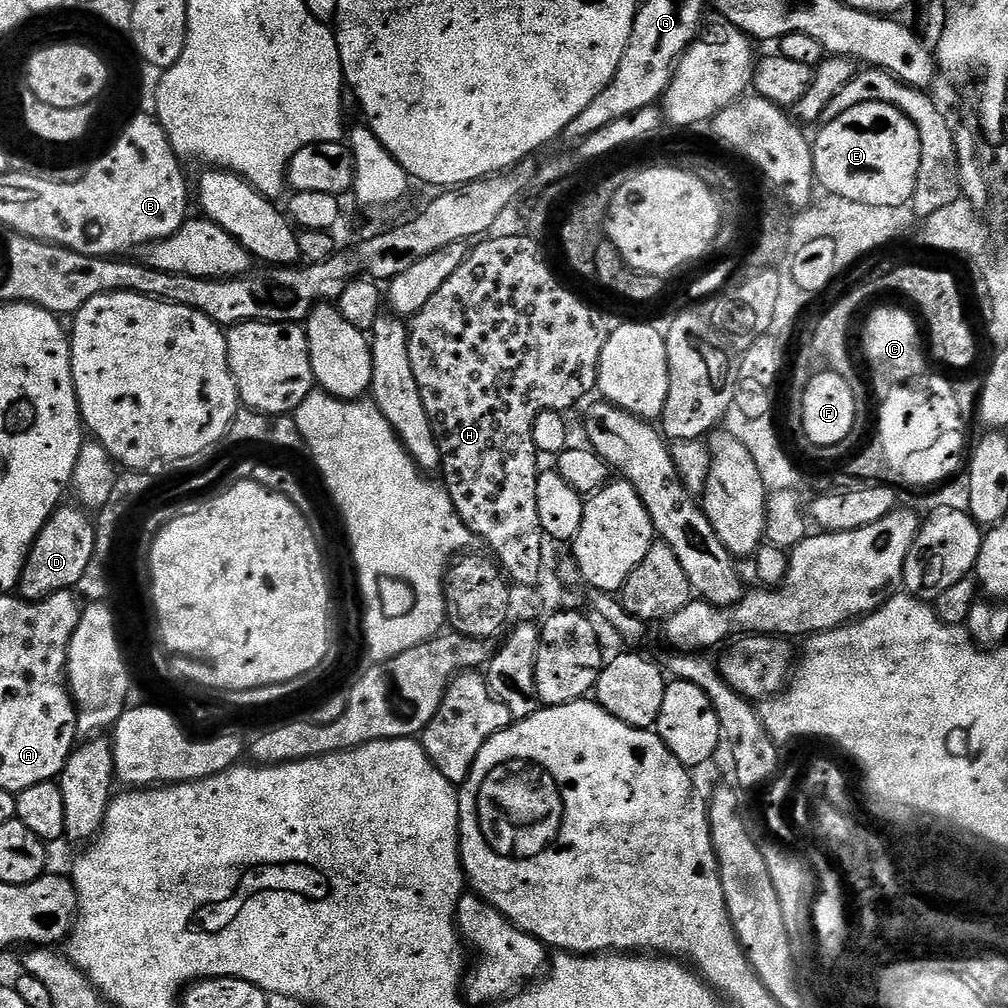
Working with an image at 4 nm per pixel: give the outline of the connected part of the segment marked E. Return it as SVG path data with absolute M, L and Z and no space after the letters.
M863 102L825 123L812 144L812 170L823 191L870 206L905 207L918 182L918 130L906 114L882 102Z

